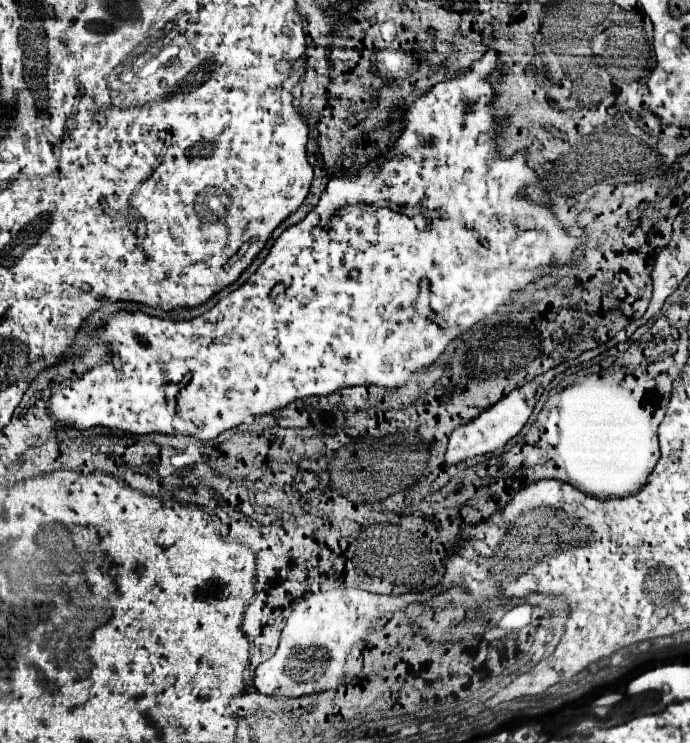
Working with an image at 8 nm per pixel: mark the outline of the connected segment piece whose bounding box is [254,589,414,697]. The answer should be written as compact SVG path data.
M334 589L298 603L282 631L280 647L254 671L254 687L262 695L302 697L334 689L344 681L344 659L358 637L368 633L368 617L404 609L414 595L374 595L362 589Z

